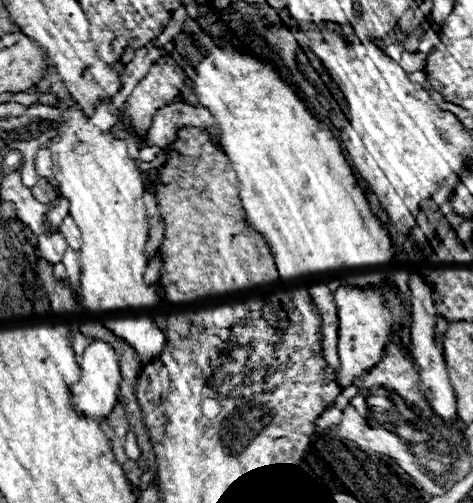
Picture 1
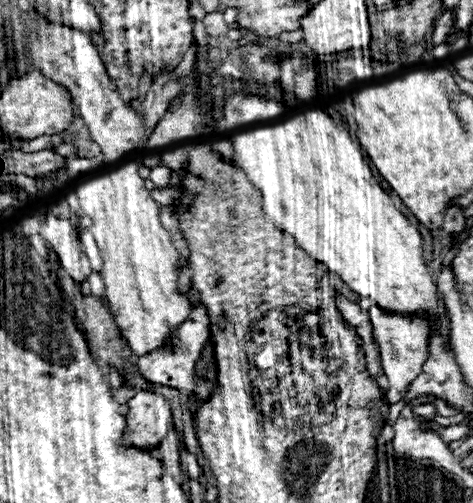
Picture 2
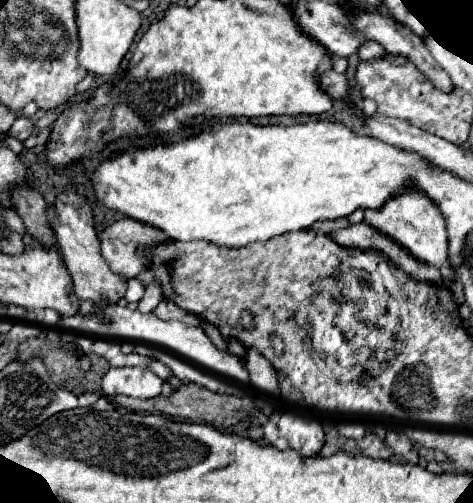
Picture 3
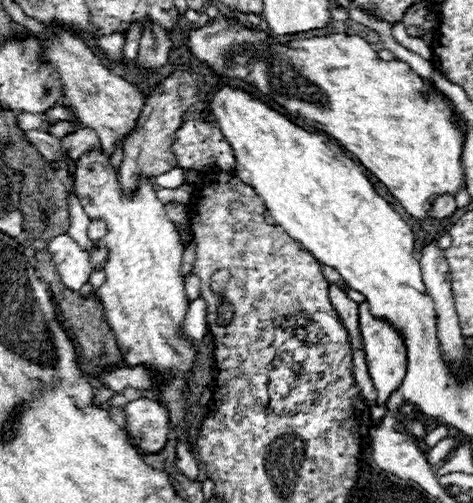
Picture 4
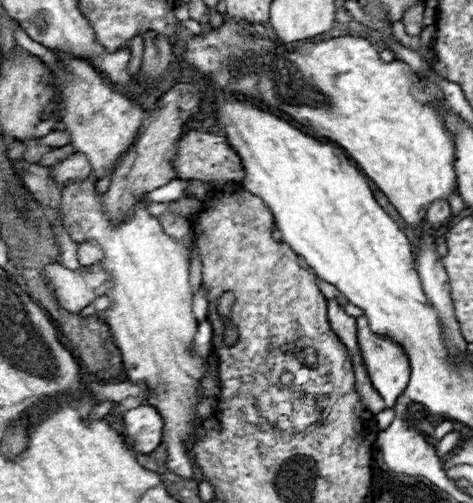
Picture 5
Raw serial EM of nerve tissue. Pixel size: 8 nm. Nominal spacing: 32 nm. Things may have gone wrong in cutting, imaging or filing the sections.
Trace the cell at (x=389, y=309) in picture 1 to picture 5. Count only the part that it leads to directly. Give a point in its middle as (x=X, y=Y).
(x=388, y=368)

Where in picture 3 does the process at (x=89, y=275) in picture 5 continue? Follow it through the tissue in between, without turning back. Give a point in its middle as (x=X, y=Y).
(x=134, y=382)

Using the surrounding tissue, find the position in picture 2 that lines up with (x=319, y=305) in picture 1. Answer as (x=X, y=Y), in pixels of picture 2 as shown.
(x=357, y=325)

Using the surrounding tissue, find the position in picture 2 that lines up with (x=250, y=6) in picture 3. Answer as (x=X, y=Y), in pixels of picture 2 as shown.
(x=446, y=90)

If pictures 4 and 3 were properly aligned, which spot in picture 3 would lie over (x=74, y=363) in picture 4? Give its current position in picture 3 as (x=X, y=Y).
(x=216, y=438)

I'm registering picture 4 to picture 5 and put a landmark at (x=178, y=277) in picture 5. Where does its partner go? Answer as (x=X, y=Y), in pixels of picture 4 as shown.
(x=173, y=255)

